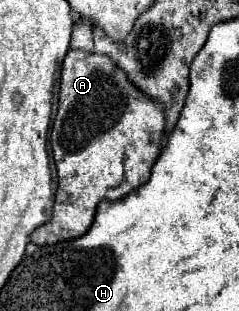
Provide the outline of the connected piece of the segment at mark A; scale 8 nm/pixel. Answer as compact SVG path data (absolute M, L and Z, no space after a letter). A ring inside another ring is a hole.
M69 50L61 70L61 94L59 110L53 122L51 136L59 136L59 143L53 142L53 156L57 168L58 188L49 222L41 224L33 234L31 242L37 246L49 246L63 240L83 236L93 224L95 210L101 200L121 200L131 190L147 182L151 166L159 158L159 146L163 138L163 106L155 104L143 92L139 92L127 76L113 66L107 56L89 54L83 50Z

